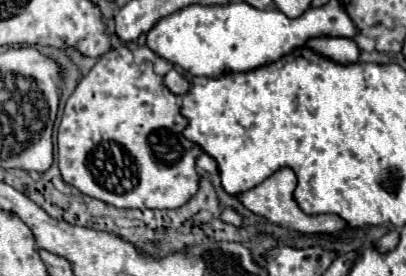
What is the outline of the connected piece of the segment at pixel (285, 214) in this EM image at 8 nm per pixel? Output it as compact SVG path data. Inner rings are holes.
M280 169L274 175L270 175L266 181L262 181L260 185L256 185L256 187L244 191L244 193L238 193L236 197L252 213L264 215L270 221L274 221L274 223L278 223L286 229L294 229L294 231L300 231L300 233L330 233L330 231L332 233L344 233L344 231L348 231L348 223L342 221L338 215L306 215L296 205L296 201L292 197L294 189L296 189L296 175L290 169ZM330 225L332 225L332 229L330 229Z

